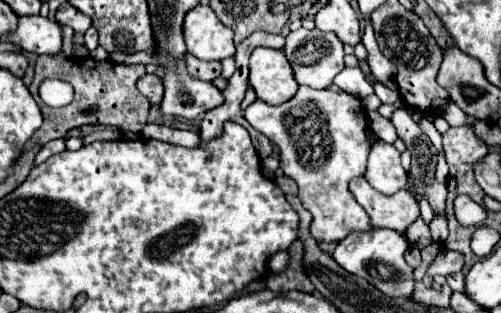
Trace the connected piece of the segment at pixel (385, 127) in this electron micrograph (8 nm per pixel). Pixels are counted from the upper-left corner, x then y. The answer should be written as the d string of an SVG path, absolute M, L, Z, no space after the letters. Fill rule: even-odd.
M370 111L368 119L370 119L370 129L376 133L378 139L393 144L398 138L396 129L390 119L381 116L378 111Z

